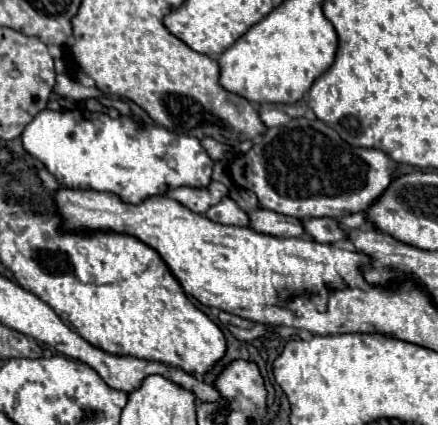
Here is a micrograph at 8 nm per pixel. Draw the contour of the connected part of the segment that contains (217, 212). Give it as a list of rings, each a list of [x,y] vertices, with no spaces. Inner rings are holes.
[[[222,197],[222,201],[206,211],[206,217],[222,223],[222,225],[250,225],[250,217],[244,209],[238,207],[238,203],[230,197]]]

